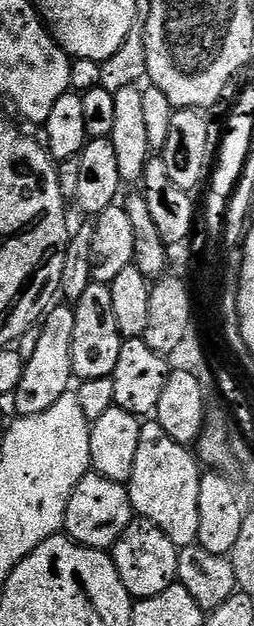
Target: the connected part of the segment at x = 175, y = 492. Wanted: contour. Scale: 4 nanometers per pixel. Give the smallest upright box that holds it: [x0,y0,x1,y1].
[126,419,201,547]

